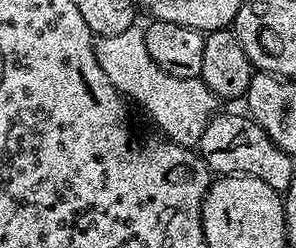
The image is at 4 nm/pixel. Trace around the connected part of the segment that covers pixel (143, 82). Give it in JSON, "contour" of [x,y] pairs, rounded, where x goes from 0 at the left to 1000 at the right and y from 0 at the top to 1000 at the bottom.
{"contour":[[[449,101],[395,141],[341,141],[321,161],[321,177],[331,262],[345,262],[345,294],[372,310],[392,363],[449,419],[466,415],[500,456],[527,492],[527,512],[541,524],[530,532],[551,556],[578,560],[584,577],[608,577],[639,601],[659,597],[696,504],[733,460],[730,379],[672,315],[588,310],[551,286],[493,198],[483,105]]]}

